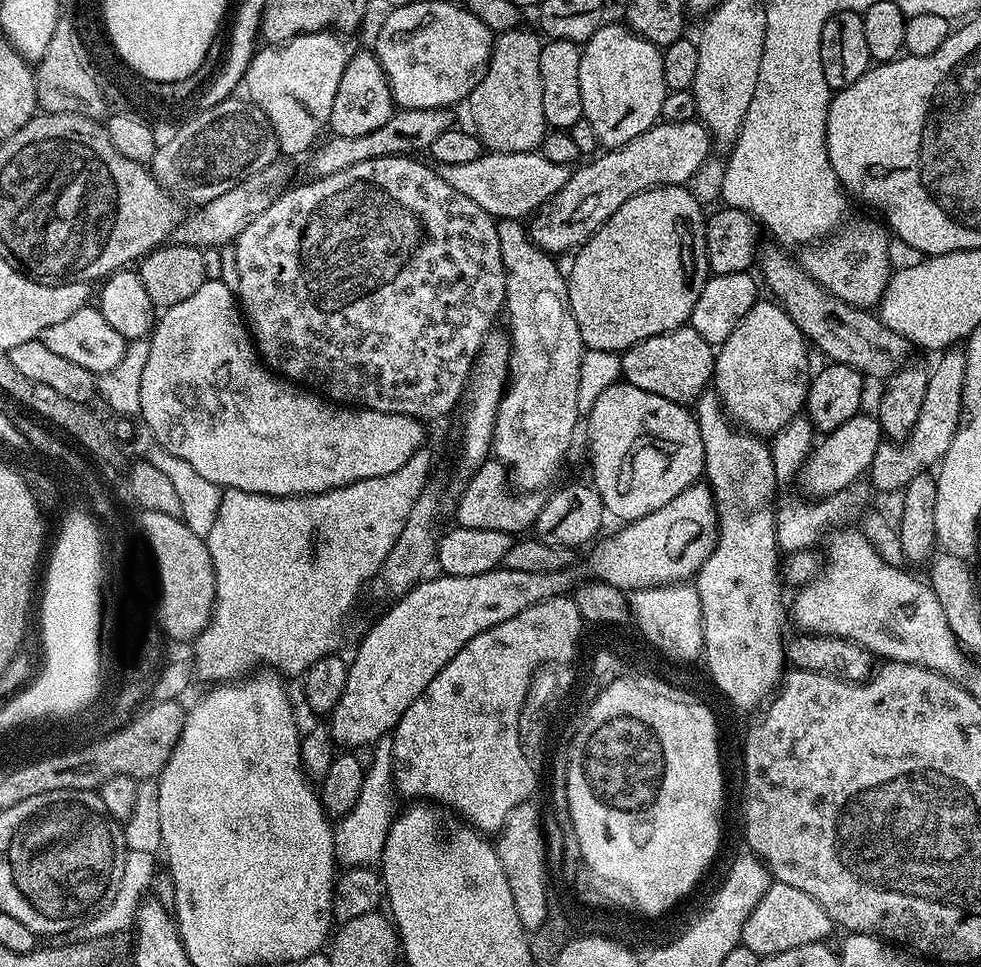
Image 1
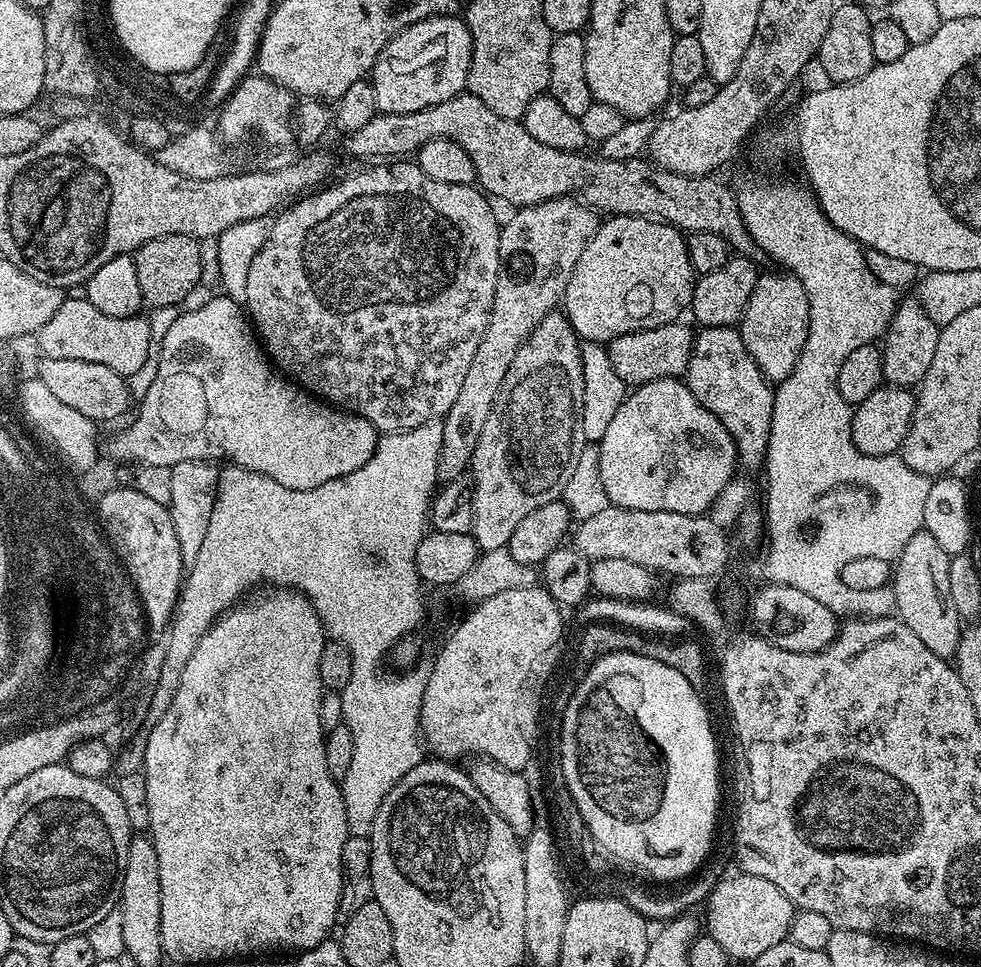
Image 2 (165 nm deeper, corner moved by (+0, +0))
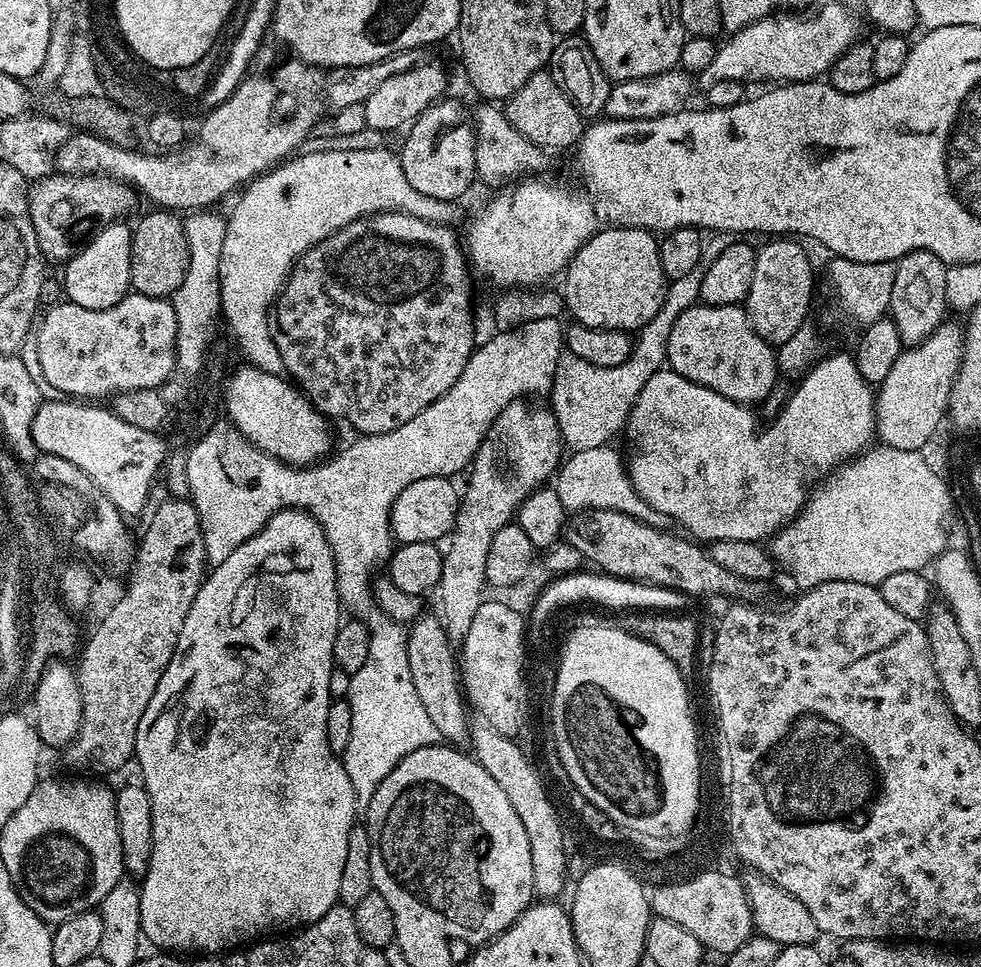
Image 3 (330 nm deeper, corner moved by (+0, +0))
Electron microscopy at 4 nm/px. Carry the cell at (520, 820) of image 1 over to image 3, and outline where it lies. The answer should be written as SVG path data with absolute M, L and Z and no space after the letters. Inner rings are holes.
M434 614L417 617L410 624L407 633L406 652L410 658L410 678L414 678L414 690L418 693L418 699L426 709L430 722L434 722L441 741L451 742L456 746L463 745L463 740L465 743L470 736L470 716L469 713L464 713L466 706L454 645L449 642L446 630Z

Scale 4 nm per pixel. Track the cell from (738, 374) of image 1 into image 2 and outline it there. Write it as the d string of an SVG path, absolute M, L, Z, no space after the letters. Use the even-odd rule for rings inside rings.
M772 270L757 275L754 294L750 294L750 302L746 302L744 317L741 318L738 331L750 358L762 370L762 374L770 382L784 380L794 370L794 362L798 362L798 354L802 354L802 346L808 337L810 326L810 306L806 298L806 290L802 290L802 282L784 270Z

